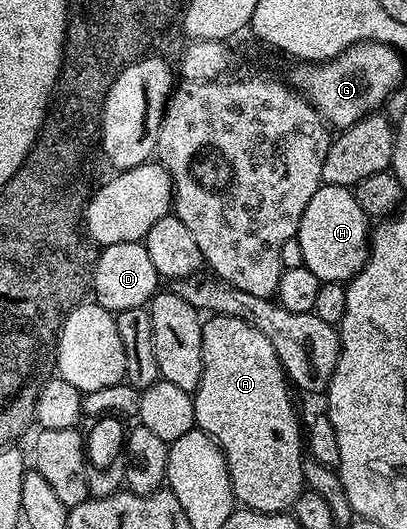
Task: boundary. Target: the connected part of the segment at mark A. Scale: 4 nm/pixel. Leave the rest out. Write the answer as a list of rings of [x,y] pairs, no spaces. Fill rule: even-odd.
[[[211,315],[204,320],[203,338],[201,339],[201,355],[203,356],[203,370],[201,371],[201,383],[195,388],[195,424],[202,433],[207,433],[219,444],[223,454],[227,457],[229,467],[229,479],[235,492],[235,500],[242,508],[256,509],[259,513],[281,513],[290,510],[294,506],[295,500],[305,492],[305,482],[303,480],[303,462],[305,460],[305,433],[299,429],[299,417],[295,414],[295,405],[291,402],[291,393],[287,374],[284,373],[281,362],[279,362],[277,351],[269,339],[257,329],[249,327],[249,323],[241,323],[241,319],[232,317],[221,317]]]

